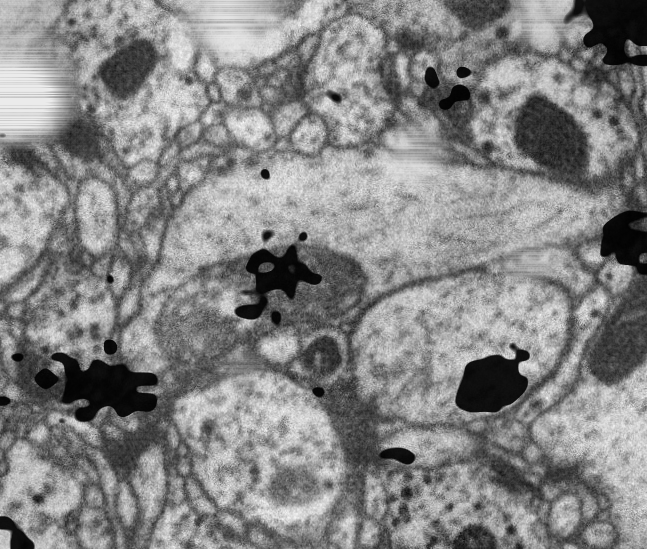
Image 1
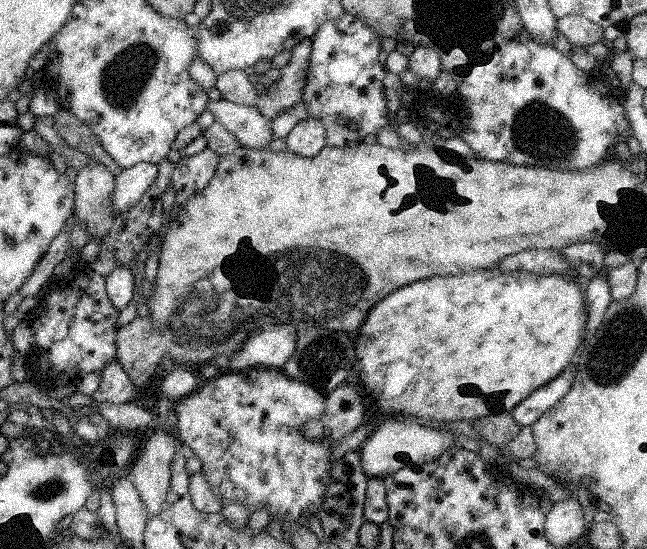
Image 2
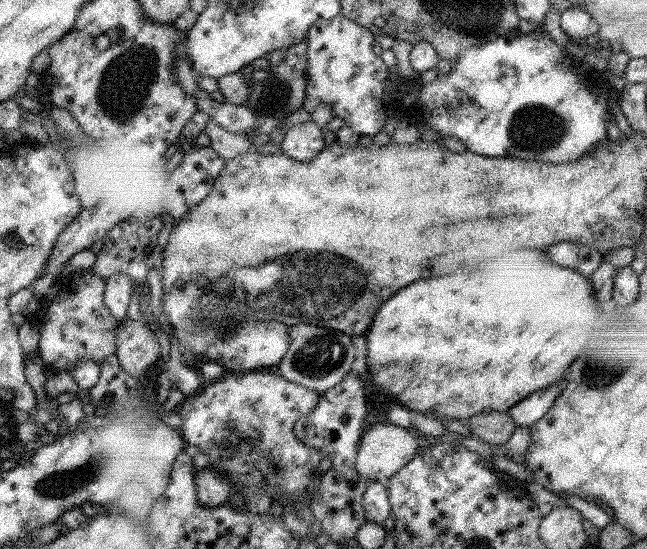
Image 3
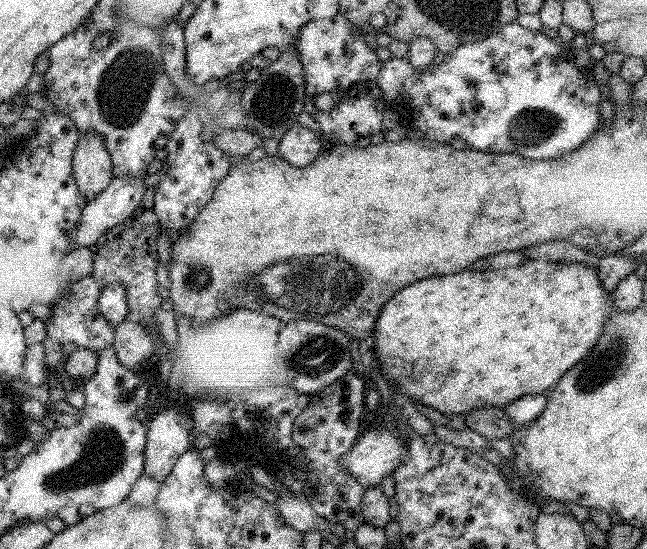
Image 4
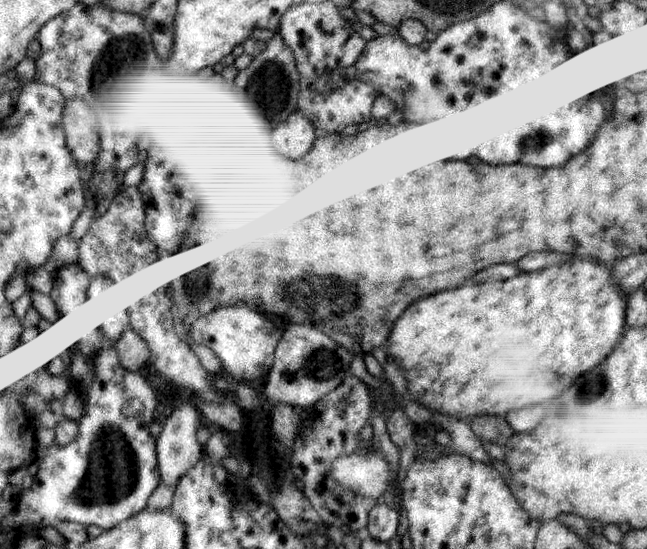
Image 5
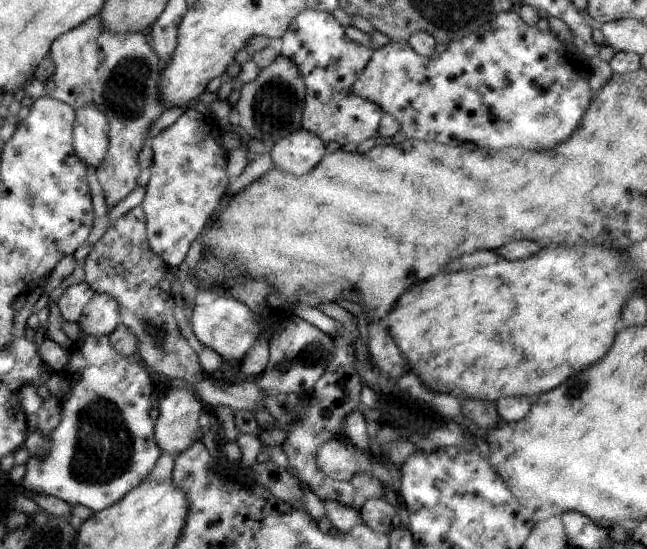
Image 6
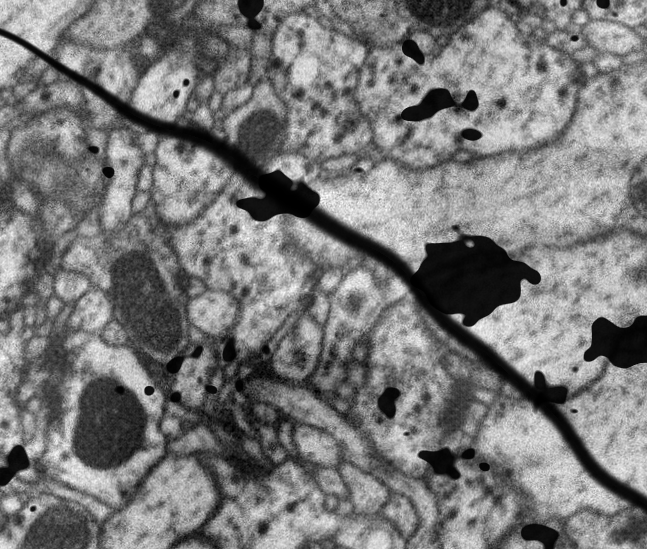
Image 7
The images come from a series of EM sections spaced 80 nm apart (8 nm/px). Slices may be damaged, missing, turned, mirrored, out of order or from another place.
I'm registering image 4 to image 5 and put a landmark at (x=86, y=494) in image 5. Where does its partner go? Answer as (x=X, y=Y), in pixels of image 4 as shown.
(x=76, y=475)

